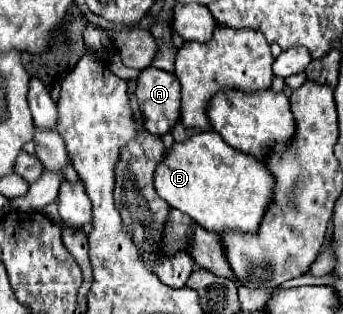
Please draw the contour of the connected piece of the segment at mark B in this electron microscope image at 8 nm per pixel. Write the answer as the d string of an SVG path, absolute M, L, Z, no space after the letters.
M202 131L184 141L174 141L154 173L156 193L170 207L180 209L200 227L214 233L254 233L266 203L270 203L268 199L272 199L272 187L274 177L266 171L266 165L254 155L224 143L216 131Z

